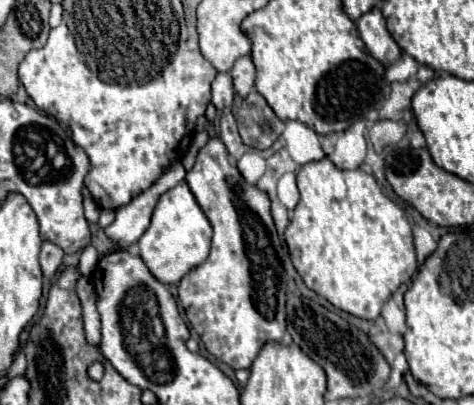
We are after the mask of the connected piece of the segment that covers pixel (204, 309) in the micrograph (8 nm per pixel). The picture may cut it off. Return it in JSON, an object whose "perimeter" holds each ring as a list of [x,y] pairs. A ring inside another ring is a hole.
{"perimeter":[[[210,137],[198,151],[194,167],[186,173],[186,183],[208,217],[214,235],[208,259],[196,269],[190,269],[178,283],[178,301],[184,307],[192,331],[216,359],[232,369],[248,369],[266,341],[280,341],[286,333],[286,289],[280,283],[282,265],[276,255],[282,245],[270,215],[270,197],[256,185],[246,183],[242,173],[230,163],[230,155],[218,137]]]}

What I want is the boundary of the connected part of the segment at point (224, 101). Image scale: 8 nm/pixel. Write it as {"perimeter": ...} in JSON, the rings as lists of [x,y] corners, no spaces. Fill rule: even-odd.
{"perimeter":[[[218,73],[214,83],[212,83],[212,105],[222,111],[232,105],[234,99],[234,89],[232,89],[232,79],[228,73]]]}

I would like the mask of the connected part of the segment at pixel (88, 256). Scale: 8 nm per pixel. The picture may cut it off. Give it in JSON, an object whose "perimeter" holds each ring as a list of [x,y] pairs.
{"perimeter":[[[88,245],[88,247],[82,251],[82,255],[80,255],[80,265],[78,265],[78,269],[80,269],[80,273],[82,273],[84,277],[88,277],[88,275],[92,273],[92,269],[96,267],[96,263],[98,263],[98,253],[96,253],[96,249],[94,249],[92,245]]]}

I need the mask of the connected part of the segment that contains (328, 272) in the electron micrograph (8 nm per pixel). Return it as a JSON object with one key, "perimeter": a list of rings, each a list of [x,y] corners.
{"perimeter":[[[326,157],[316,163],[306,163],[298,171],[298,189],[300,201],[286,229],[286,243],[296,271],[308,289],[328,299],[336,309],[366,321],[376,321],[380,317],[382,305],[400,285],[412,279],[418,267],[412,243],[412,225],[408,223],[404,209],[400,209],[380,191],[372,175],[360,169],[338,169]]]}

